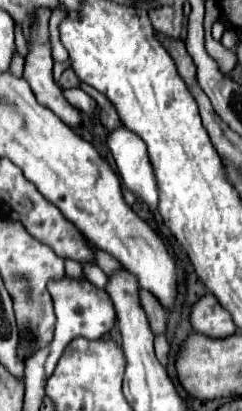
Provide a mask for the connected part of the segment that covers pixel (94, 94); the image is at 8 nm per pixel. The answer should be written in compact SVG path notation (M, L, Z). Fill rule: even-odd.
M83 82L80 83L80 88L97 102L101 109L101 123L103 123L107 129L112 130L123 126L114 105L105 95Z

